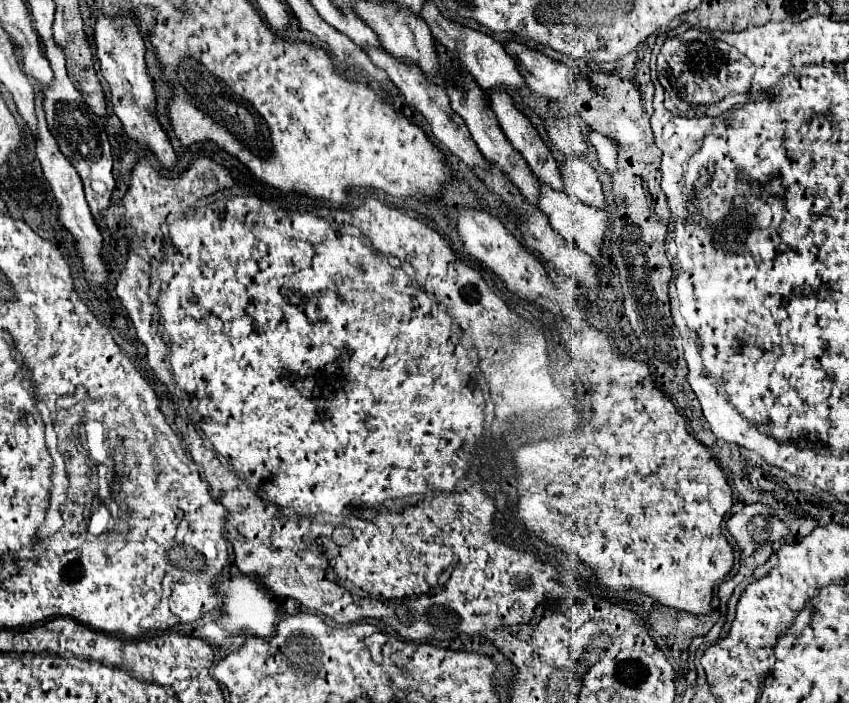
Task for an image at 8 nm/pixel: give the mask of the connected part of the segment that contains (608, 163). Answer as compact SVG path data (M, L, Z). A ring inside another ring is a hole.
M591 132L589 134L589 144L597 150L599 156L599 164L609 172L615 174L617 172L617 156L619 156L619 144L599 132Z

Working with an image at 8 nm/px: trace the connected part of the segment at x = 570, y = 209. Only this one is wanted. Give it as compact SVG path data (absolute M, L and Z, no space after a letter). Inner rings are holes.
M541 186L541 198L539 208L549 216L551 228L561 234L565 240L577 244L585 254L589 254L593 260L601 258L601 250L605 246L605 232L609 228L609 212L585 206L577 196L571 196L567 192L555 192L547 186Z

